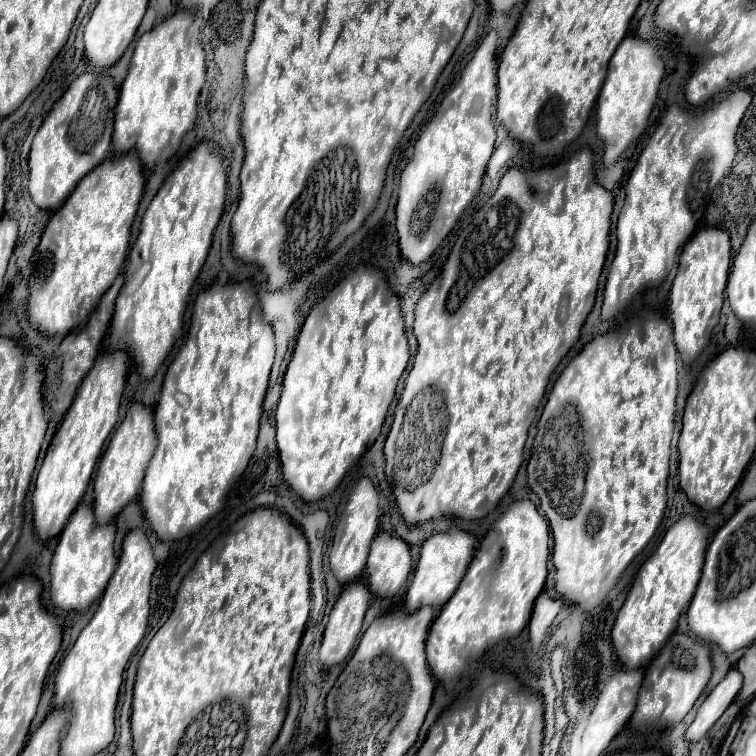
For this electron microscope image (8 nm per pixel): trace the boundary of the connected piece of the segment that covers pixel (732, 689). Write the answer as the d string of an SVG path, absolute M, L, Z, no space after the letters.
M731 668L727 672L727 676L713 688L713 692L705 698L705 702L699 706L697 718L693 720L693 724L687 728L685 738L689 742L699 742L709 728L721 718L721 714L727 710L727 706L733 702L733 698L737 696L737 692L743 686L743 676L739 670Z

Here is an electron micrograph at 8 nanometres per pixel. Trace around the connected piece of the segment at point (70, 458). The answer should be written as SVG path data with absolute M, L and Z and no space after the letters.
M109 352L103 358L97 358L73 400L73 408L69 408L65 420L55 432L47 456L37 474L35 490L31 498L35 534L41 540L59 536L69 516L81 502L89 486L91 474L97 466L97 460L101 456L103 444L119 420L119 404L121 404L127 372L129 372L129 364L125 352Z

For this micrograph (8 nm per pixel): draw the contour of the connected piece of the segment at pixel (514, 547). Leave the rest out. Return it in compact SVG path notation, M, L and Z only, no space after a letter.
M531 500L513 502L507 512L493 524L493 528L481 540L467 574L463 576L457 592L445 604L441 614L435 618L429 636L427 636L427 664L435 680L445 686L453 686L473 656L481 656L487 648L499 644L501 640L517 638L529 622L533 612L535 598L541 594L547 578L547 560L549 560L549 522L539 514L537 506Z

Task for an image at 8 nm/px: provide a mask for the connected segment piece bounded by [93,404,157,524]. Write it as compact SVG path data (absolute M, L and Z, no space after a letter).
M133 404L127 410L125 420L115 430L101 464L95 474L95 516L97 524L111 524L117 514L139 494L145 468L155 452L157 438L155 438L155 424L153 424L153 410L141 404Z

